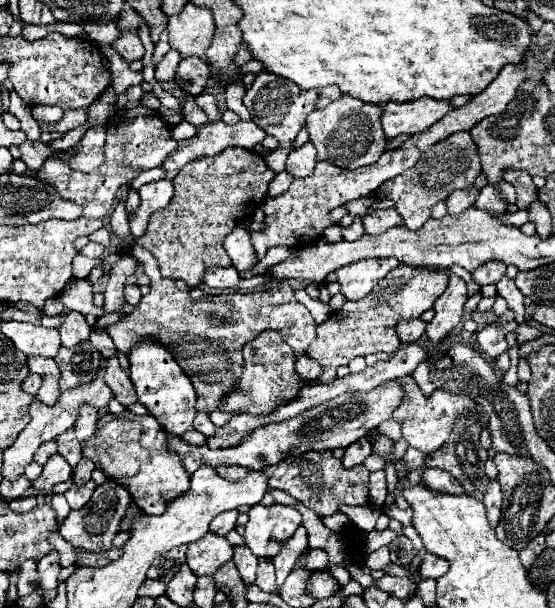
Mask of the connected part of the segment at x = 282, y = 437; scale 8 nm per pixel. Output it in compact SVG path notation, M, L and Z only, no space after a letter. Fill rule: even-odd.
M390 381L388 385L386 383L378 385L372 391L340 395L340 397L330 399L322 405L316 405L316 407L308 409L306 413L292 417L288 421L260 427L246 441L242 441L238 447L212 451L206 445L194 447L194 445L186 443L182 437L170 437L168 451L178 453L178 457L182 457L182 465L184 465L184 469L188 469L188 473L194 473L202 465L208 465L214 469L220 465L242 465L242 467L250 467L252 471L258 471L264 465L280 463L288 455L300 455L300 453L310 451L310 449L324 451L324 449L348 447L356 439L366 437L376 425L390 419L392 411L400 405L400 401L402 401L402 389L396 381Z

